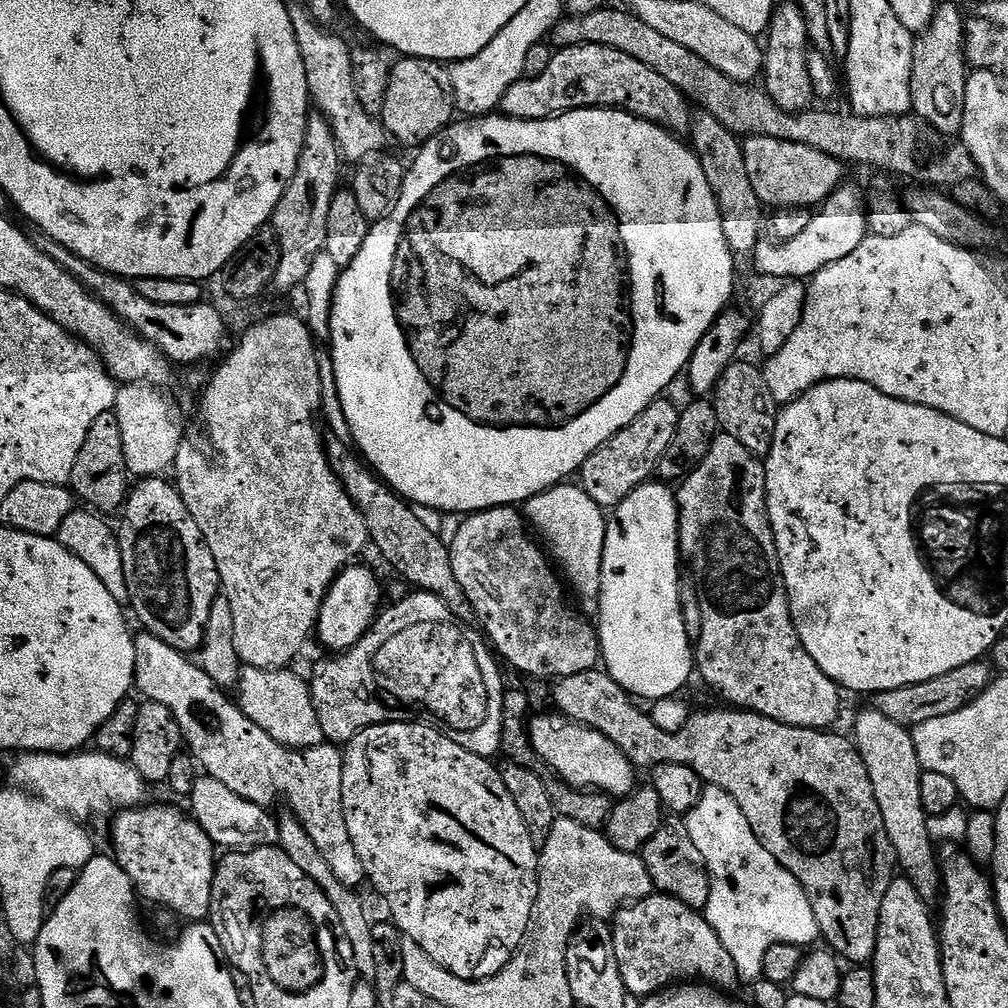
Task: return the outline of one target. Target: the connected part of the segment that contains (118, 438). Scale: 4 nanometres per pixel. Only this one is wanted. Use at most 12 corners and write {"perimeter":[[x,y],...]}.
{"perimeter":[[115,411],[90,426],[70,487],[119,513],[130,491]]}

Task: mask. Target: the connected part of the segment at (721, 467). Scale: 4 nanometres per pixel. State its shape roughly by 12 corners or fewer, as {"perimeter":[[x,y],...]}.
{"perimeter":[[720,432],[675,489],[701,676],[828,730],[841,689],[800,647],[764,460]]}

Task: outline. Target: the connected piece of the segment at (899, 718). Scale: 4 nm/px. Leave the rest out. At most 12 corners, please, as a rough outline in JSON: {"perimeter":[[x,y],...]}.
{"perimeter":[[987,663],[875,693],[875,711],[911,730],[962,710],[993,679]]}

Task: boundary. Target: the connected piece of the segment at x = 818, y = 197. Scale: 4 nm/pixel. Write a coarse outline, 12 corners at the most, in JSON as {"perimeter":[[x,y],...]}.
{"perimeter":[[750,136],[741,148],[765,207],[814,208],[843,163],[813,147]]}

